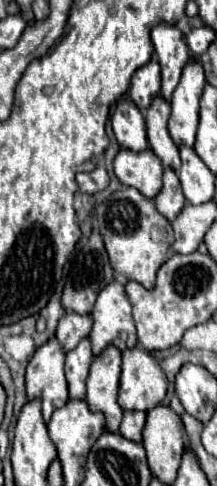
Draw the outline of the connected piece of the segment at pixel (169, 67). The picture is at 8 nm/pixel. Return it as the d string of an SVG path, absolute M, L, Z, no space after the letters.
M161 22L153 28L151 40L161 64L161 94L165 100L171 100L171 94L179 84L181 70L189 62L189 48L185 36L177 28L177 24Z

